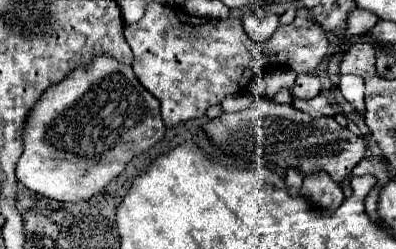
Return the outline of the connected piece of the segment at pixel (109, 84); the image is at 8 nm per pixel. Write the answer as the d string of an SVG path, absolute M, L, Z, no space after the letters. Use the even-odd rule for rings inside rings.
M101 55L95 57L91 65L75 69L63 83L47 89L47 93L27 117L23 135L25 147L17 163L17 179L33 193L49 199L89 201L93 195L101 193L119 173L123 173L125 165L135 155L159 143L165 137L165 125L161 123L159 101L147 89L143 89L133 69Z

